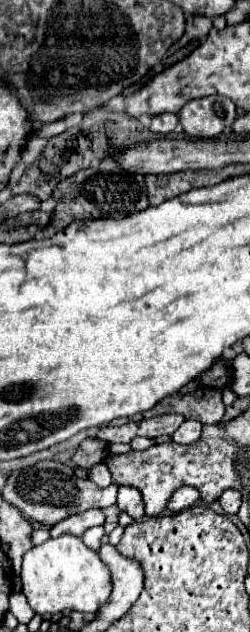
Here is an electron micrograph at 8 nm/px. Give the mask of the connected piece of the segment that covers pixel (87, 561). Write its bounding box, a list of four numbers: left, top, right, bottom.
[22,537,110,615]

